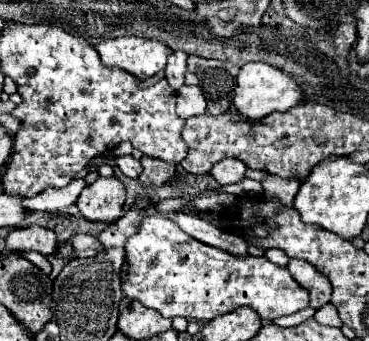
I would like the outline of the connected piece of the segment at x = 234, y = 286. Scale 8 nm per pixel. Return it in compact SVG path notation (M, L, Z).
M149 215L145 221L141 221L141 229L129 241L125 243L127 253L127 275L123 277L123 295L129 299L135 299L149 309L159 311L163 317L187 317L197 321L211 321L219 315L231 313L237 307L251 307L257 311L257 315L263 321L273 321L281 315L297 313L303 307L309 307L309 293L297 285L297 281L289 275L285 267L273 265L265 257L235 257L231 253L225 253L223 249L209 247L189 235L185 235L177 223L173 223L169 217L163 215Z

